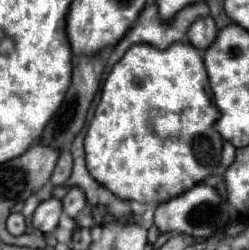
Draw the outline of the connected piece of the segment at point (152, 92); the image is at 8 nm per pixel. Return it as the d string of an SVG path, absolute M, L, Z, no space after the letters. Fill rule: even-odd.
M187 41L171 43L167 49L157 49L149 43L131 45L123 59L111 69L101 91L101 101L89 123L85 135L87 169L91 177L95 177L119 199L133 199L139 203L163 203L209 177L219 165L223 139L213 127L217 117L219 111L211 101L207 71L203 69L203 57L197 47ZM165 113L181 115L181 133L177 137L159 137L151 129L151 117Z

